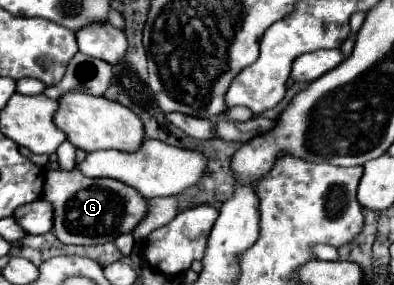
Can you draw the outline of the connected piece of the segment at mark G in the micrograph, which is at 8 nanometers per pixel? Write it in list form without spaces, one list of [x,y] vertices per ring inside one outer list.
[[[78,170],[46,172],[42,198],[52,204],[56,238],[66,242],[112,242],[116,236],[132,232],[144,218],[148,202],[134,188],[110,178],[86,178]]]

